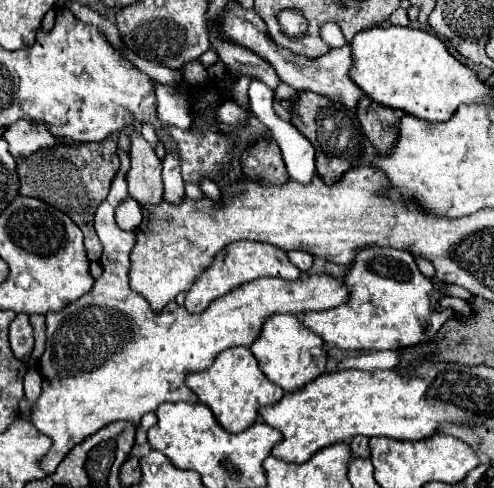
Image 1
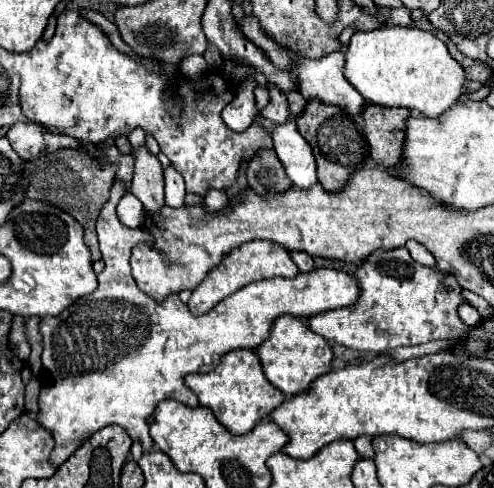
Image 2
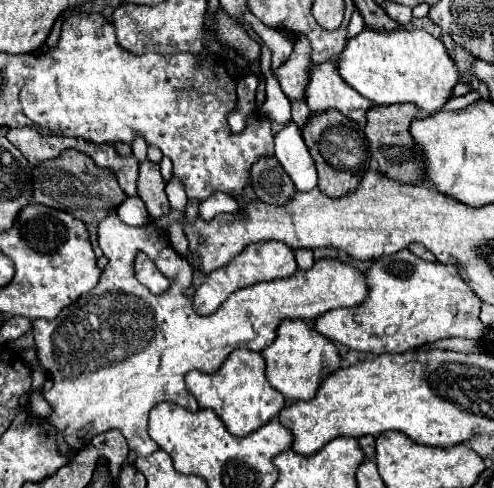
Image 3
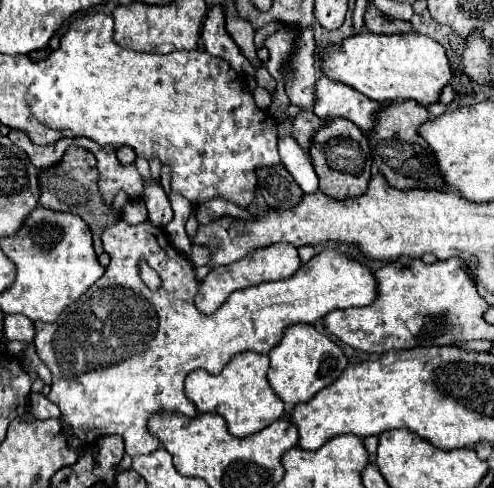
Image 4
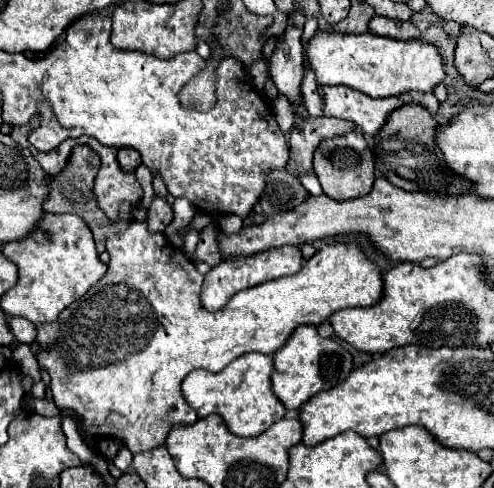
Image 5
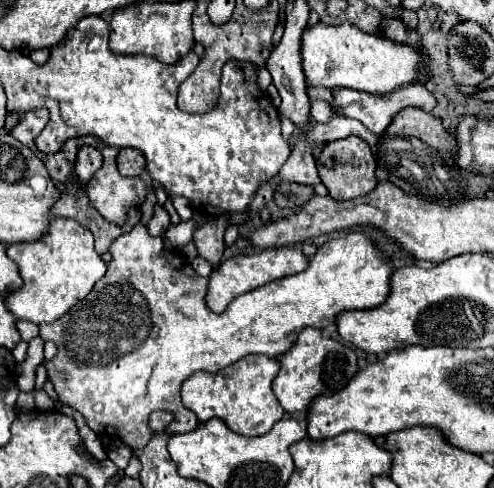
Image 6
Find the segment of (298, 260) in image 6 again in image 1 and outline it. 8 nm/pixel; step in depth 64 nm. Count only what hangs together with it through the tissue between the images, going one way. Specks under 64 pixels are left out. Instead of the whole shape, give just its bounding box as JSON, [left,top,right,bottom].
[184,242,300,314]

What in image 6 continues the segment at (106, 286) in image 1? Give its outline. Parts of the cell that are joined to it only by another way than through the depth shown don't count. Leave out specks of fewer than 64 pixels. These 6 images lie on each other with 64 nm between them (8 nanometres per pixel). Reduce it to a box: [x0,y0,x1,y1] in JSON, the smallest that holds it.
[40,222,392,452]

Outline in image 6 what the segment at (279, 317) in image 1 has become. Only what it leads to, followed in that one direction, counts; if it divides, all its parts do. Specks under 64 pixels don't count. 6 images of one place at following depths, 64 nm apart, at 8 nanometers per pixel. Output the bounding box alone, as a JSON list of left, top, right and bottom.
[272,328,358,414]

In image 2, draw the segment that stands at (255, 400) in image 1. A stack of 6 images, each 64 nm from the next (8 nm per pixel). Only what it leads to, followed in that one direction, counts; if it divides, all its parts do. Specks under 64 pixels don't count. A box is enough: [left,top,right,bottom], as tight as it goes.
[186,350,284,434]

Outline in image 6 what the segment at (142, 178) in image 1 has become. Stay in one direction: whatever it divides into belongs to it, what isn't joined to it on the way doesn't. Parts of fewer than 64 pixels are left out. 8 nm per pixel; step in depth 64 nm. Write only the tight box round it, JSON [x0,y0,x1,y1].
[148,204,170,236]

